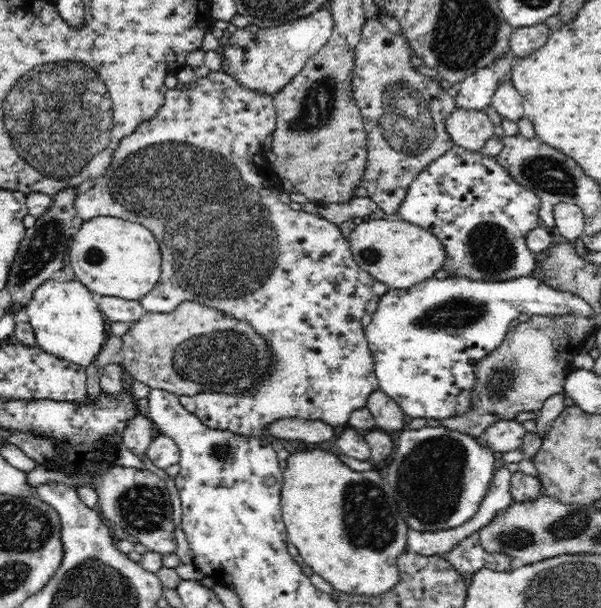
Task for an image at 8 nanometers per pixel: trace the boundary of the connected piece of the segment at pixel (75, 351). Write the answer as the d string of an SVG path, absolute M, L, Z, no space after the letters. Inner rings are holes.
M43 281L27 304L28 322L35 333L36 346L81 367L86 368L93 363L108 335L108 322L94 296L94 292L81 281Z

